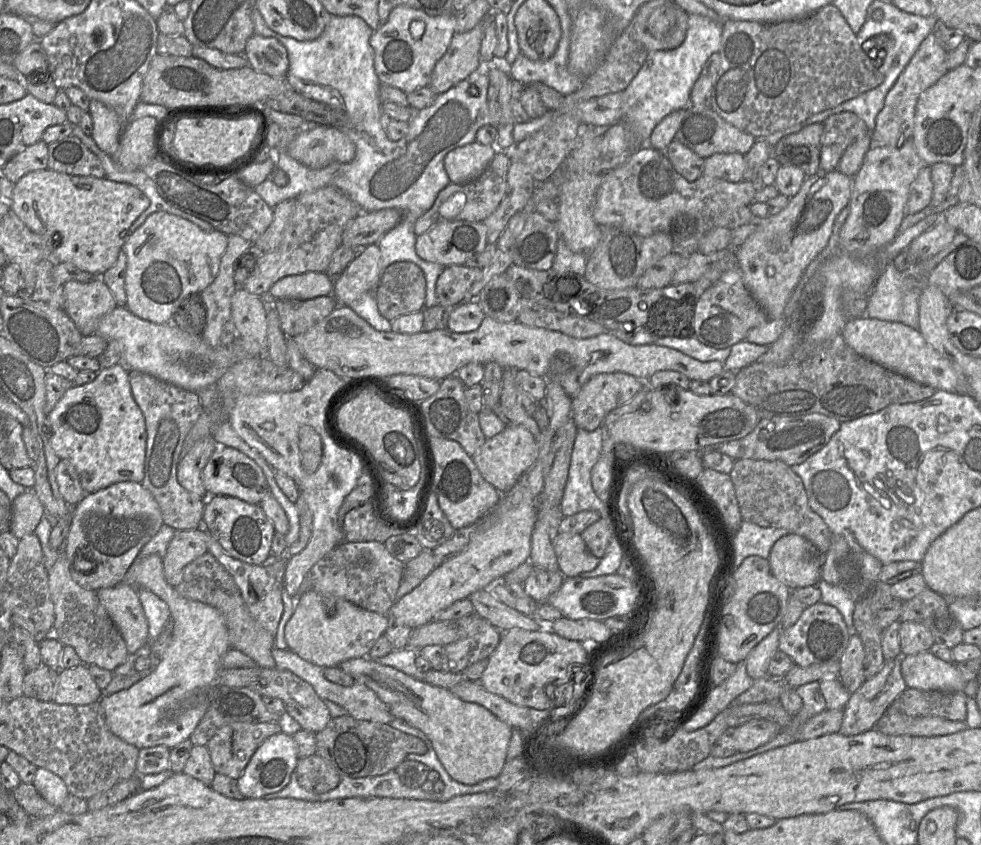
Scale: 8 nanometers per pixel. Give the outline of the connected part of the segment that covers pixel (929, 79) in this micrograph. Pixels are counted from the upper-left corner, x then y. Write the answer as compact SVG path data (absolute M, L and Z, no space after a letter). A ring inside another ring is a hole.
M930 33L922 41L885 97L883 108L877 114L875 127L870 133L872 146L900 147L912 138L918 98L923 91L934 85L948 72L947 55L948 52L934 33Z

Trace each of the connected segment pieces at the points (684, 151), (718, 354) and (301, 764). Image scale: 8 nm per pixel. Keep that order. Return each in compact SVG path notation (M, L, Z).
M674 139L665 150L666 157L678 174L693 182L703 175L705 159Z
M696 336L657 338L654 344L678 350L701 362L719 361L724 364L731 352L731 347L716 349L703 344Z
M318 754L299 758L295 773L299 784L313 793L331 791L341 781L341 776L334 766Z

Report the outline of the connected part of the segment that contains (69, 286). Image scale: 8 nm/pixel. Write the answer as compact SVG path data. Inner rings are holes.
M101 277L89 282L68 281L63 291L65 311L83 336L94 334L99 320L117 306Z

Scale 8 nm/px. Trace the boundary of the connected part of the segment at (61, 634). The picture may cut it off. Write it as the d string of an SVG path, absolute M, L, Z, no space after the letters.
M65 541L58 549L58 559L48 570L48 586L55 615L53 636L64 646L72 647L81 664L94 664L113 671L127 660L129 653L125 641L101 604L97 592L81 587L72 579L64 547Z

